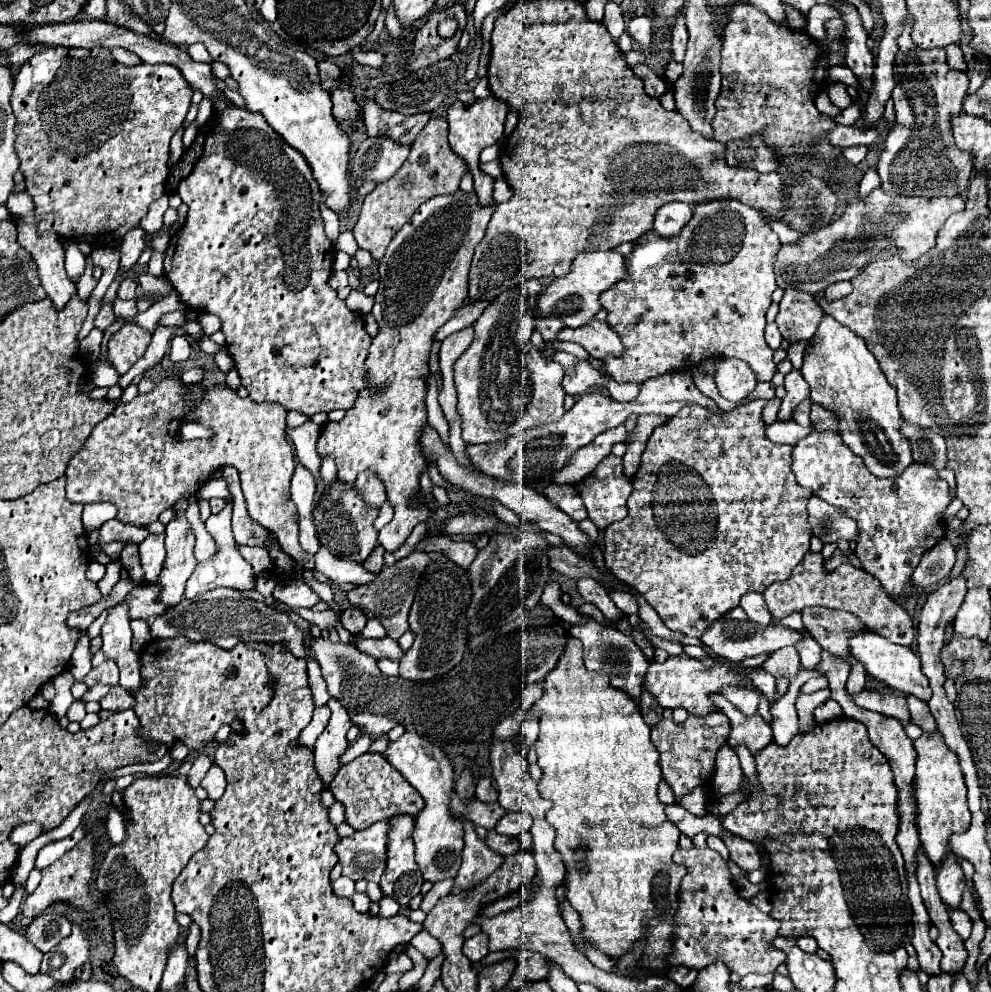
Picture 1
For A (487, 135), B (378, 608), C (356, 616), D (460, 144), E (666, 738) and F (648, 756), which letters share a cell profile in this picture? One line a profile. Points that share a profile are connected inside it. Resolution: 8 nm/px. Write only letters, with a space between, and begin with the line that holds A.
A D
B
C
E
F

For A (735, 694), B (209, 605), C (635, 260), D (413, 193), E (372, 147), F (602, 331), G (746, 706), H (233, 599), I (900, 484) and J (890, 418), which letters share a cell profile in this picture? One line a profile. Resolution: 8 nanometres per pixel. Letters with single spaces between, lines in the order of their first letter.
A G
B H
C
D
E
F
I
J

